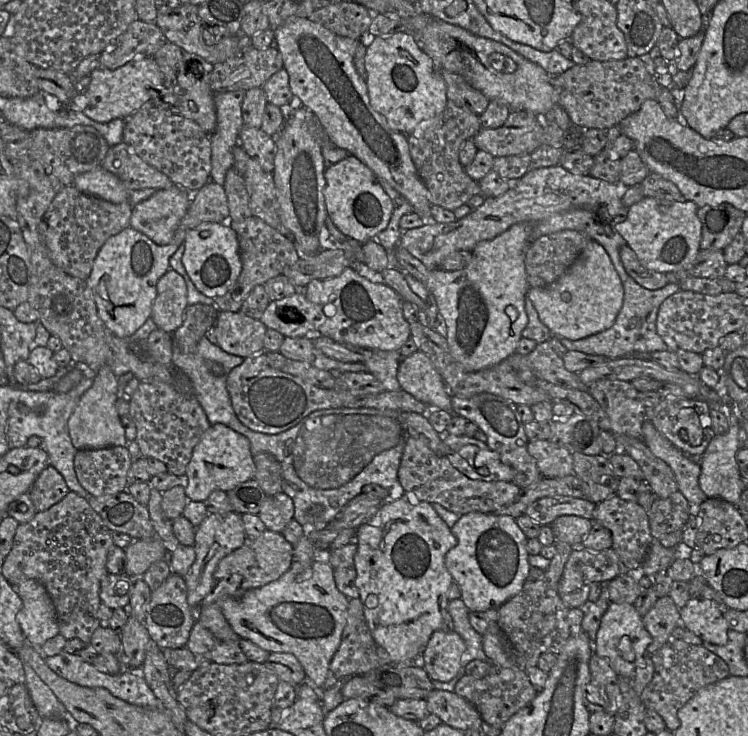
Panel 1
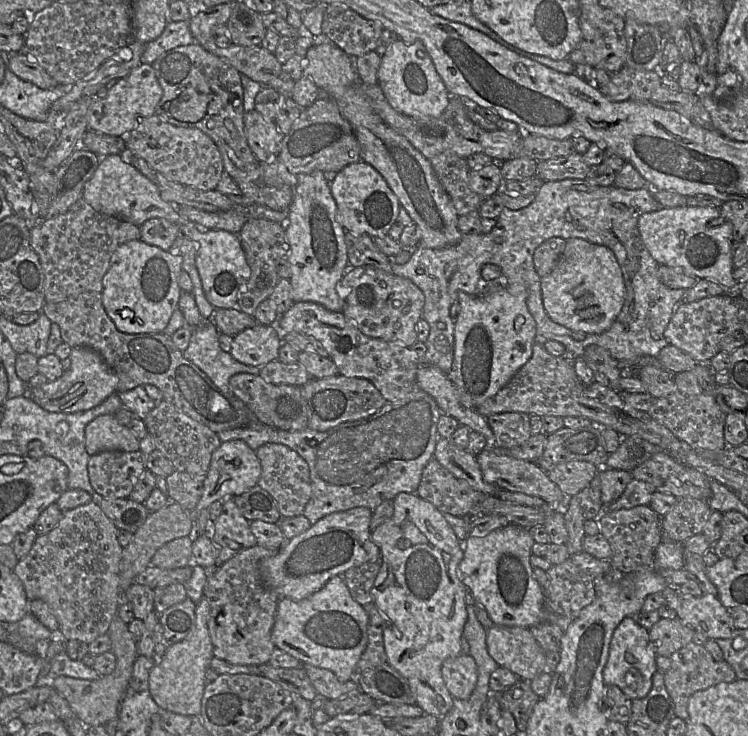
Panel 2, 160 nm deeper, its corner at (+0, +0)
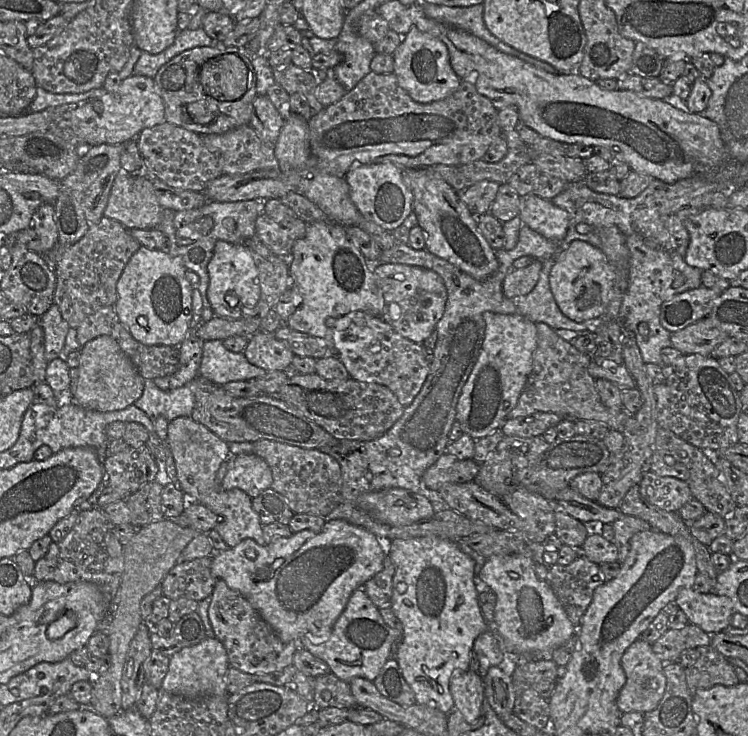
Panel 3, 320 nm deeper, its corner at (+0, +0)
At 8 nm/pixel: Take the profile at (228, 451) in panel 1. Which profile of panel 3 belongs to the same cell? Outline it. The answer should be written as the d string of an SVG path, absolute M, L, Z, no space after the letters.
M253 454L232 457L228 470L220 483L223 490L239 488L254 498L271 487L272 472L264 459Z

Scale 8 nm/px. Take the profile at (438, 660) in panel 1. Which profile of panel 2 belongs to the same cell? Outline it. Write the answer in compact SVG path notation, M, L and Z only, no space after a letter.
M470 654L447 658L442 664L441 674L452 699L465 700L474 692L478 674L476 662Z

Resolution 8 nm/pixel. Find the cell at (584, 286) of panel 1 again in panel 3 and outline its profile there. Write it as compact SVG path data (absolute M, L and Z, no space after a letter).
M573 240L561 258L551 267L549 284L561 312L575 322L601 317L611 301L615 268L597 247L581 240Z

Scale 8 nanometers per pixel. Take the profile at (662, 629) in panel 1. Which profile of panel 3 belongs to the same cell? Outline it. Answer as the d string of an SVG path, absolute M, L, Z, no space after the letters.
M688 623L680 628L669 628L652 647L664 663L673 663L684 651L709 645L711 635L699 626Z

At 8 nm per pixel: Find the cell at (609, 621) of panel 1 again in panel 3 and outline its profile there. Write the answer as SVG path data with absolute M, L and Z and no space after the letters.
M642 637L626 649L621 659L621 666L626 674L626 683L616 699L617 707L622 714L631 712L647 713L658 706L666 690L664 665L665 663L654 652L652 645Z

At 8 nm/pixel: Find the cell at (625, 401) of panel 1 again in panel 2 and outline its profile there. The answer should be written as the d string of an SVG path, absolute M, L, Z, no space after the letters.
M590 345L586 347L581 358L585 360L592 370L594 382L621 392L619 384L621 370L619 363L607 349L598 345Z

